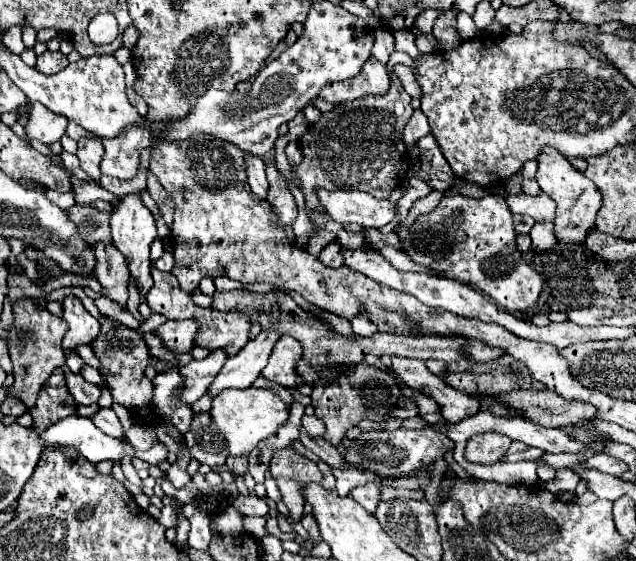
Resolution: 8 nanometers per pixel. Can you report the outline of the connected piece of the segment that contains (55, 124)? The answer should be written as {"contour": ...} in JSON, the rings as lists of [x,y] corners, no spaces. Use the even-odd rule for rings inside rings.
{"contour":[[[32,103],[32,109],[28,113],[28,125],[26,133],[30,139],[38,139],[42,143],[56,143],[66,133],[68,119],[62,115],[56,115],[54,111],[48,111],[42,103]]]}

